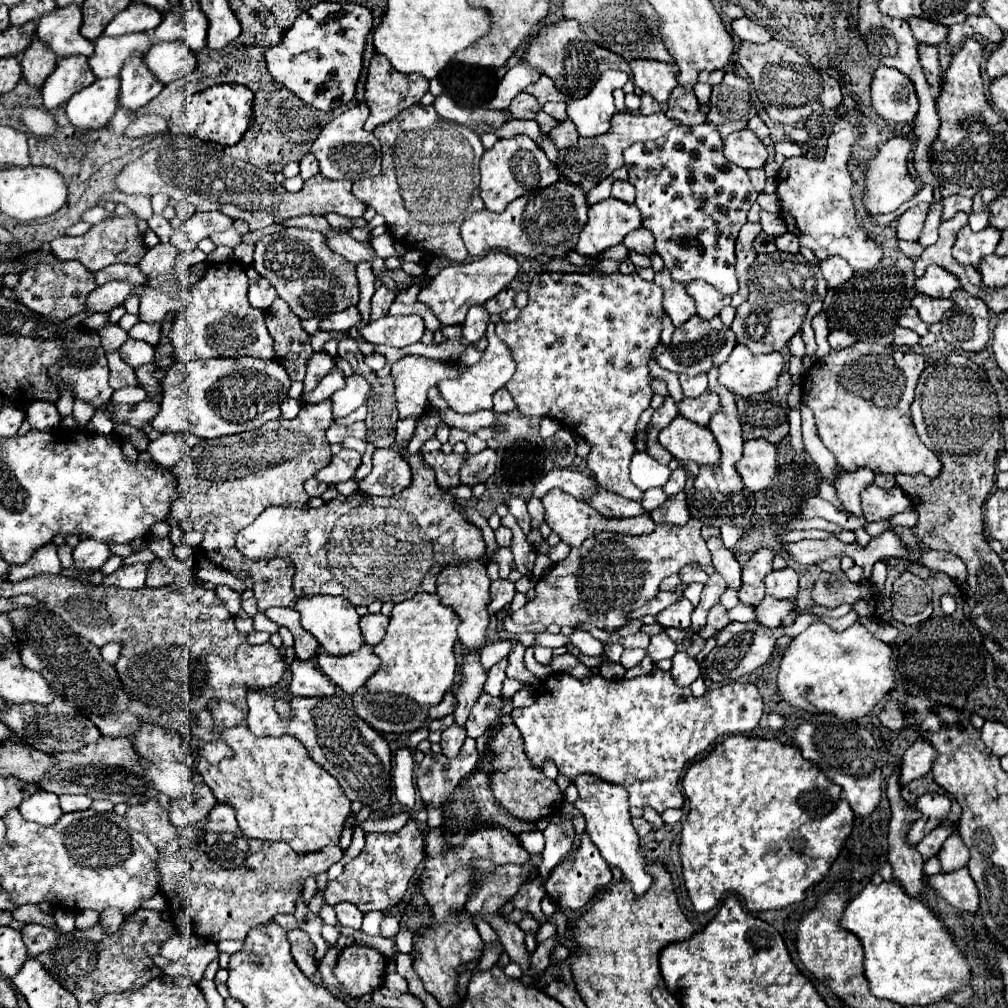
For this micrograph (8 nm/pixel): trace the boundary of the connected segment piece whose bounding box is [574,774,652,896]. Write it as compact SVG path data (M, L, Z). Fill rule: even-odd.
M582 774L574 778L574 784L580 792L578 800L574 802L574 806L582 812L582 816L586 818L586 834L590 836L590 840L596 844L596 848L600 850L602 858L610 864L622 870L624 878L632 884L632 892L636 896L642 896L650 884L652 884L652 876L646 874L644 866L644 858L640 856L640 842L638 842L638 834L632 826L632 816L630 816L630 804L628 804L628 792L624 792L622 786L610 784L594 774Z

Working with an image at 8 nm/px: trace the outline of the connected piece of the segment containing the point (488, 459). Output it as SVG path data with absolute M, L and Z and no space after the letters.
M484 448L482 452L468 456L460 468L460 480L466 486L474 486L478 482L486 482L496 470L496 452L492 448Z

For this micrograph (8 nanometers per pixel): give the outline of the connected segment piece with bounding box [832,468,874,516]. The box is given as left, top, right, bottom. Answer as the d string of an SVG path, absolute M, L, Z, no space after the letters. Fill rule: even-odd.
M858 468L856 472L838 472L832 480L832 486L836 488L838 500L850 510L854 516L862 516L860 508L860 492L874 482L874 472L868 468Z

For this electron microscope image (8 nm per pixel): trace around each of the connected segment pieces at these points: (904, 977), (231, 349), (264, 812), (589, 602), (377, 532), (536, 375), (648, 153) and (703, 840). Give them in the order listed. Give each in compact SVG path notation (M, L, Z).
M868 882L862 892L848 902L840 926L848 932L856 934L864 948L864 976L870 984L870 992L878 998L892 1000L902 1006L916 1006L916 1004L934 1004L944 998L946 992L956 990L970 982L970 966L966 962L964 952L956 946L948 930L944 930L942 922L930 912L930 908L918 900L908 898L906 892L896 882L882 882L872 884Z
M228 260L212 264L206 270L206 274L196 284L192 284L190 302L186 310L172 322L168 338L172 342L176 360L192 362L200 358L222 358L222 356L276 358L274 340L264 324L264 312L252 308L246 294L248 294L248 278L240 262Z
M210 712L198 714L198 726L192 730L194 738L216 742L224 740L232 750L232 760L218 764L198 762L200 776L208 784L218 802L230 804L236 810L236 820L248 838L268 842L288 842L298 854L318 852L324 846L338 844L346 818L350 816L350 800L344 796L334 776L328 776L306 752L304 744L292 736L258 738L246 728L246 722L214 734L214 720Z
M691 518L686 526L656 526L648 536L616 536L604 532L584 540L580 548L572 548L564 562L558 562L536 584L536 598L516 610L512 620L516 624L540 622L544 626L558 624L578 628L592 622L596 628L614 632L626 622L626 608L640 608L658 594L658 586L664 578L678 574L678 570L690 562L710 564L710 552L706 540L700 536L700 520Z
M408 442L398 448L400 456L412 466L412 484L396 496L376 498L364 496L356 490L350 496L336 496L318 510L292 510L292 508L266 508L248 528L236 536L236 548L250 560L254 558L290 558L296 566L294 594L312 596L312 592L336 594L350 600L352 606L370 606L372 602L402 602L420 592L436 592L438 572L454 560L484 558L486 544L482 532L470 524L460 512L454 510L452 496L442 492L434 480L432 468L422 460L422 450L416 454L408 452Z
M540 272L532 278L530 288L528 288L528 304L522 308L520 316L514 322L498 322L496 324L496 334L498 338L510 348L512 358L516 362L516 372L514 376L508 380L506 388L510 390L514 402L516 402L516 410L522 416L550 416L554 420L558 420L560 424L566 424L562 428L566 428L568 432L582 436L588 444L590 444L590 454L588 454L588 468L592 470L592 476L596 478L598 486L608 488L610 492L628 498L628 500L642 500L642 492L632 484L630 476L628 476L628 466L630 460L634 456L634 432L636 432L636 422L640 418L640 414L650 406L650 400L654 396L652 390L652 374L648 368L648 360L652 350L660 344L660 332L662 332L662 316L664 316L664 308L662 308L662 290L654 284L654 282L646 282L642 280L638 274L600 274L600 272L590 272L590 274L560 274L560 272Z
M704 122L704 124L698 124L698 126L674 126L668 134L660 136L654 142L636 142L630 148L626 148L624 150L624 162L626 162L626 168L628 168L630 182L636 188L636 206L638 206L638 210L642 214L642 226L648 228L654 234L654 238L656 238L656 252L662 256L664 266L672 272L672 278L680 280L682 284L686 284L688 280L702 278L704 282L708 282L710 286L714 286L722 294L736 294L738 292L738 280L736 280L736 272L734 272L734 264L736 264L734 244L736 244L736 236L738 236L740 228L746 224L746 214L752 208L752 204L756 202L758 194L752 188L752 182L750 182L746 170L736 166L736 164L732 164L732 162L728 162L724 158L724 154L722 154L722 138L716 132L716 126L710 124L710 122Z
M730 736L724 742L720 742L712 754L696 764L692 764L682 780L682 788L686 798L690 800L690 814L684 822L682 828L682 840L680 840L680 860L684 868L684 884L688 890L688 896L696 908L696 912L708 912L716 906L716 902L726 894L726 892L736 892L746 900L746 908L750 912L760 912L760 910L774 910L774 908L784 908L794 902L802 902L806 898L806 890L818 882L822 882L838 858L838 854L844 850L848 836L852 834L854 828L854 812L846 800L842 800L840 792L842 788L834 784L820 768L808 760L802 758L800 750L796 746L788 746L778 740L764 740L764 738L750 738L750 736Z

